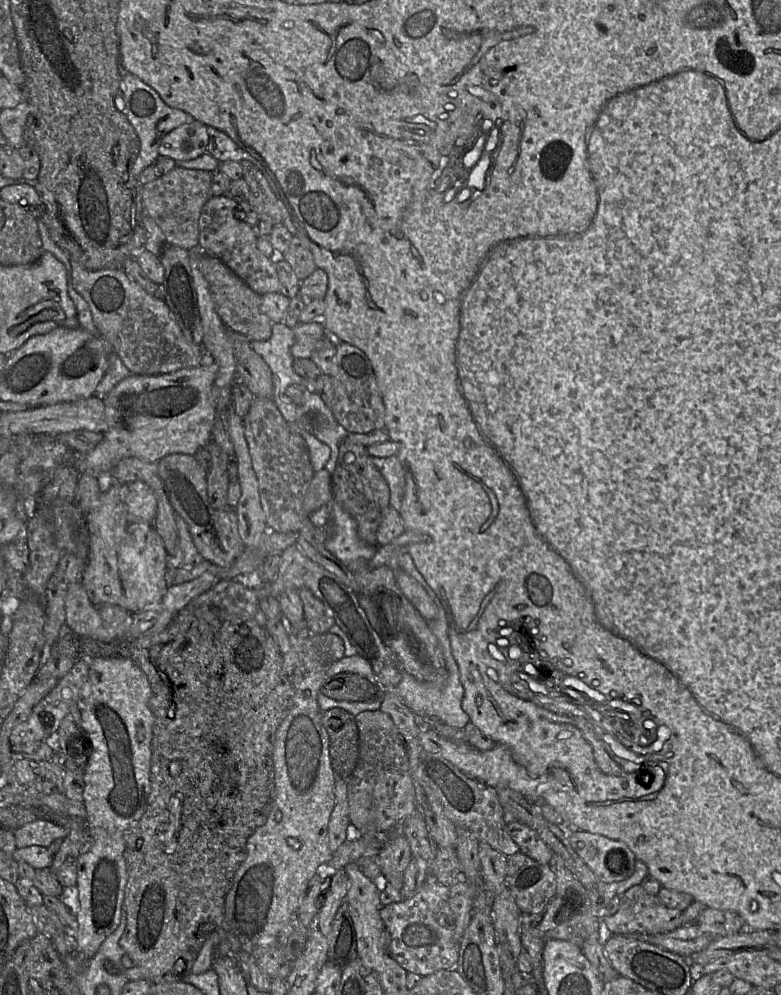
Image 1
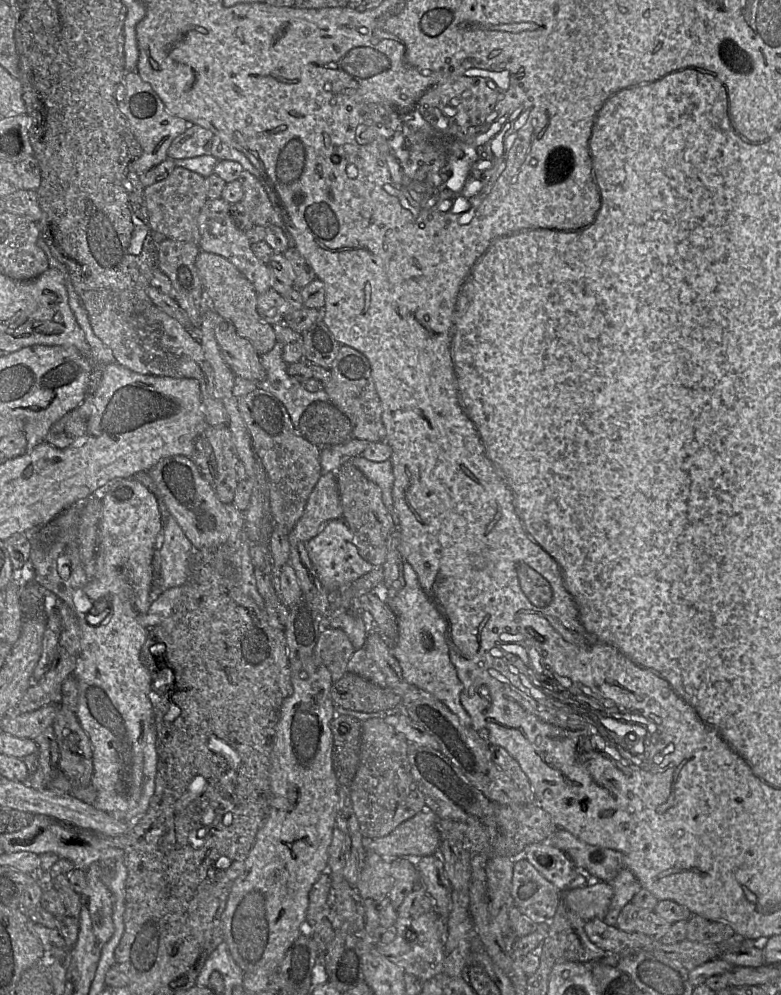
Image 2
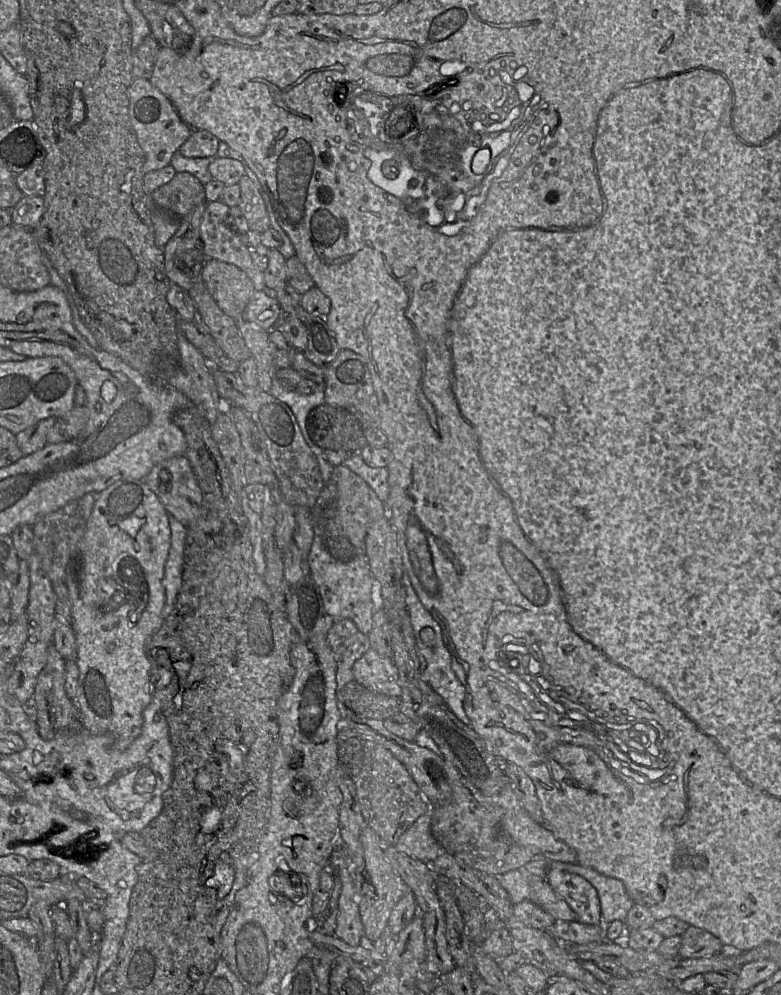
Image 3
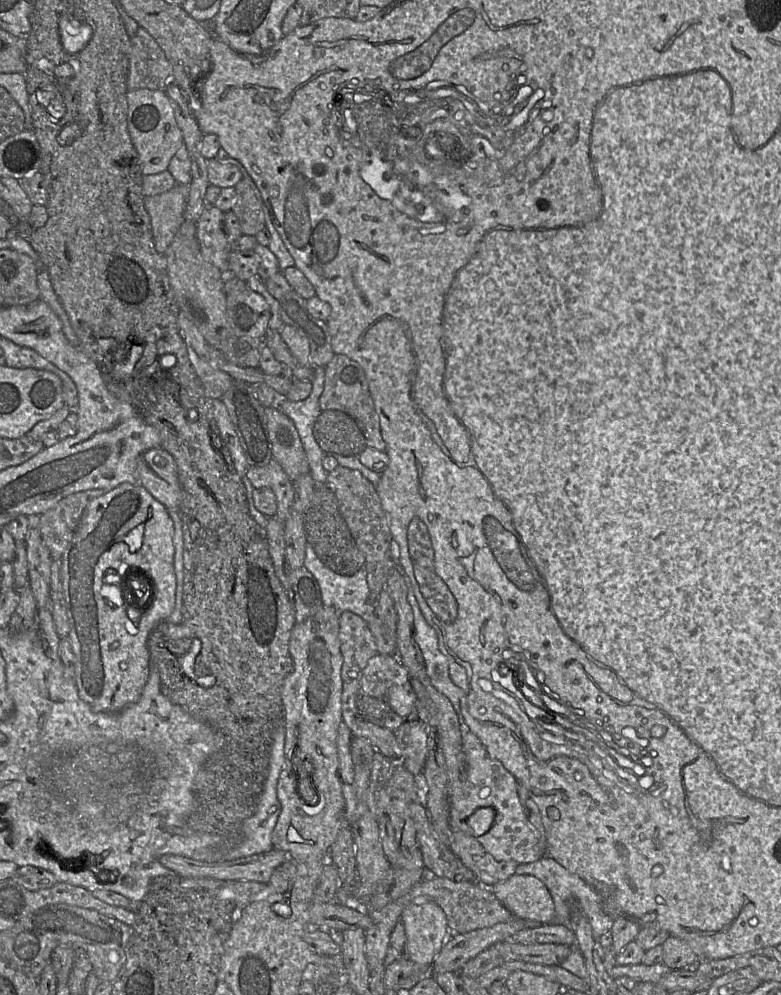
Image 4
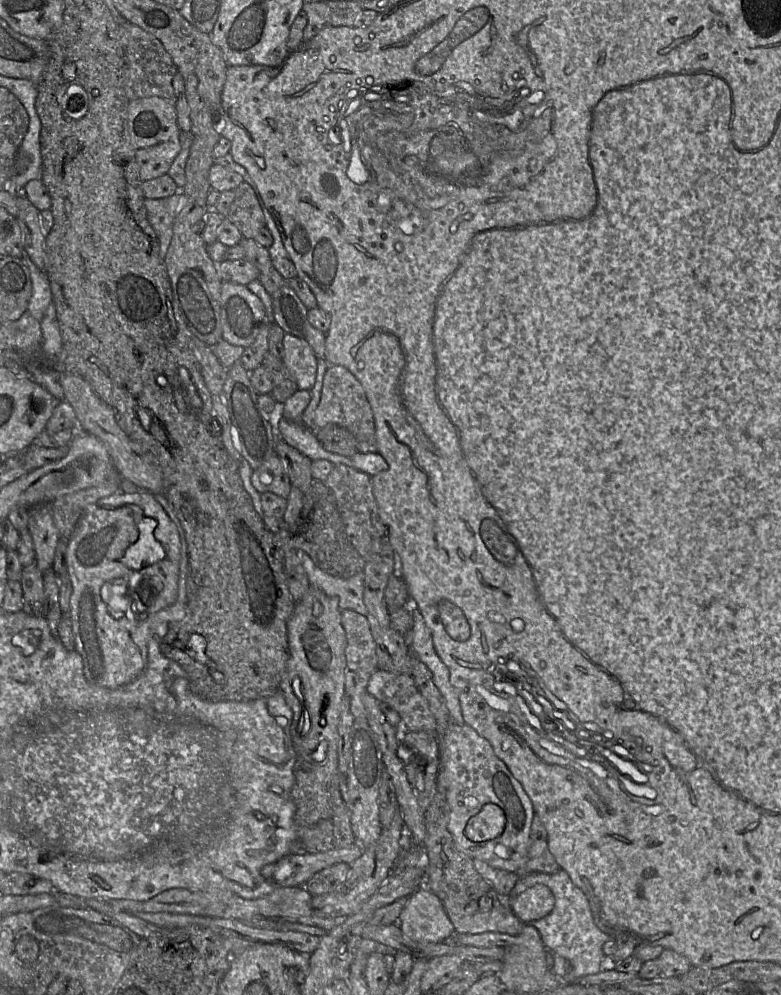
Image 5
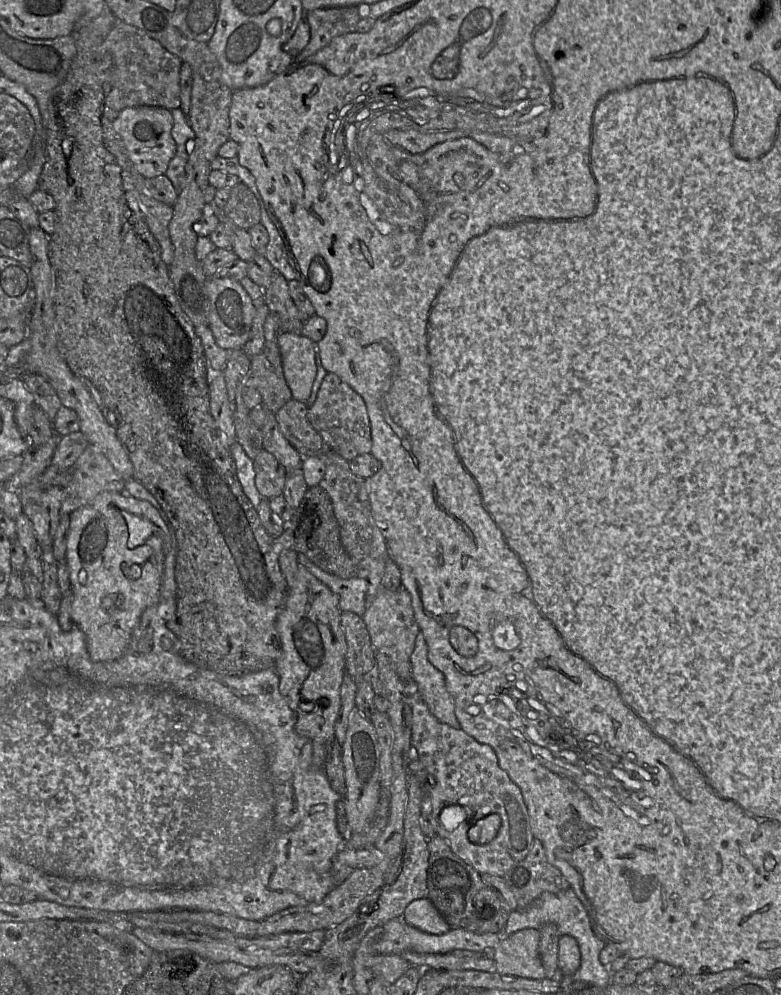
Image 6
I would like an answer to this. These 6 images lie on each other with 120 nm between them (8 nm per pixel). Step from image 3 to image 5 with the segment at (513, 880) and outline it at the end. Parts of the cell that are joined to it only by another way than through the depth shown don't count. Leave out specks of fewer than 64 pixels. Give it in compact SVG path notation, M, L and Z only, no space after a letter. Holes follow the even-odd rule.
M536 884L514 898L505 899L508 899L510 908L524 923L546 917L555 905L552 891L543 884Z

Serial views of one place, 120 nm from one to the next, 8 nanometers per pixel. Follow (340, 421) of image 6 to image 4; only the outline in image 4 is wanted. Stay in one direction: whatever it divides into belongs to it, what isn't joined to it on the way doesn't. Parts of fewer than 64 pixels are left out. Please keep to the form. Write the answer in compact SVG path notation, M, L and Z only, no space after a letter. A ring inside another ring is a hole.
M335 354L325 366L324 390L319 399L322 411L340 410L352 417L363 432L366 446L380 451L386 450L381 430L379 416L370 394L368 382L362 367L351 358Z

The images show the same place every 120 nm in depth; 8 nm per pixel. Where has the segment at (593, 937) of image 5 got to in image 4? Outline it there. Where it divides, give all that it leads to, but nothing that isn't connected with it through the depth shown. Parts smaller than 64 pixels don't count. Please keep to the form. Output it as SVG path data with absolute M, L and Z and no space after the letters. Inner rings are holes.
M544 856L537 861L518 865L515 874L535 876L546 885L555 905L555 918L551 924L565 925L572 928L571 909L573 903L576 902L589 920L595 940L599 941L604 933L612 930L615 920L603 912L599 894L579 876L569 872L550 856Z

